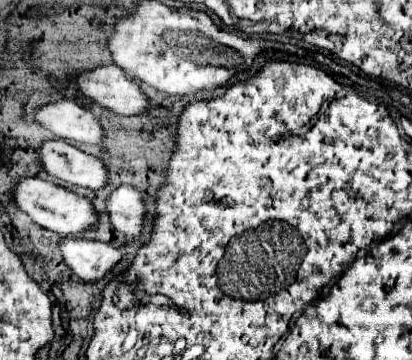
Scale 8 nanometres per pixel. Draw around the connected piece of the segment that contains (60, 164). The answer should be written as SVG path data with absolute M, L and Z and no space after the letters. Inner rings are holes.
M46 141L40 149L44 169L72 185L86 189L102 189L108 185L108 167L102 159L86 155L66 141Z

